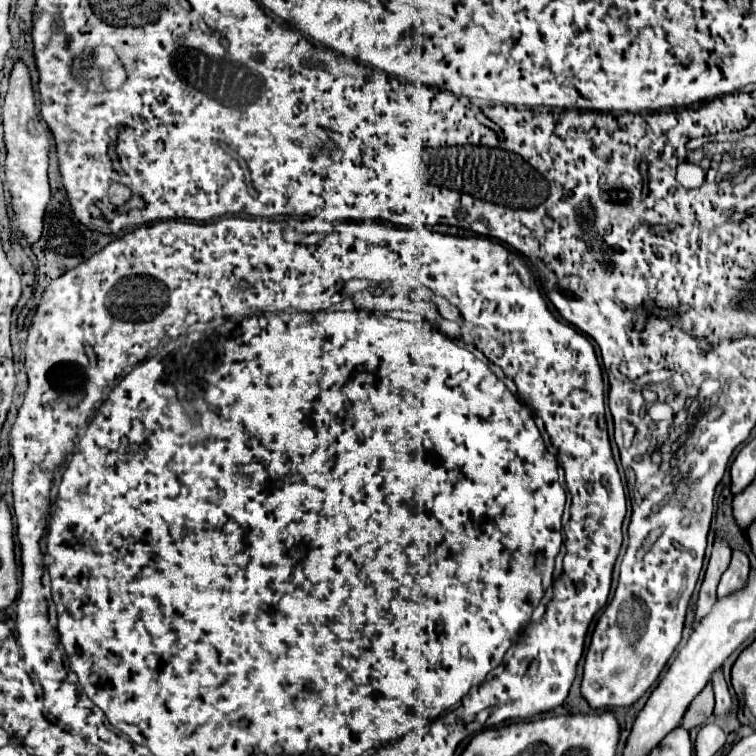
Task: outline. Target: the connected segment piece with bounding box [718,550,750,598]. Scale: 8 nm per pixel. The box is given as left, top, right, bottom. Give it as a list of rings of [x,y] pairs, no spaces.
[[[732,550],[732,562],[730,562],[728,570],[722,574],[720,584],[718,584],[718,598],[728,596],[736,588],[742,588],[748,580],[748,572],[750,572],[748,556],[740,550]]]

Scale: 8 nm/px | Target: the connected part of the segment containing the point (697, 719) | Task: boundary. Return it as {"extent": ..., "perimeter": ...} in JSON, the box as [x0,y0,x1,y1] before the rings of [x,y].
{"extent":[682,682,714,730],"perimeter":[[[708,682],[704,686],[704,690],[688,706],[688,710],[684,714],[684,720],[682,720],[682,726],[686,730],[690,730],[694,726],[704,724],[712,716],[712,710],[714,710],[714,690],[712,690],[712,682]]]}

